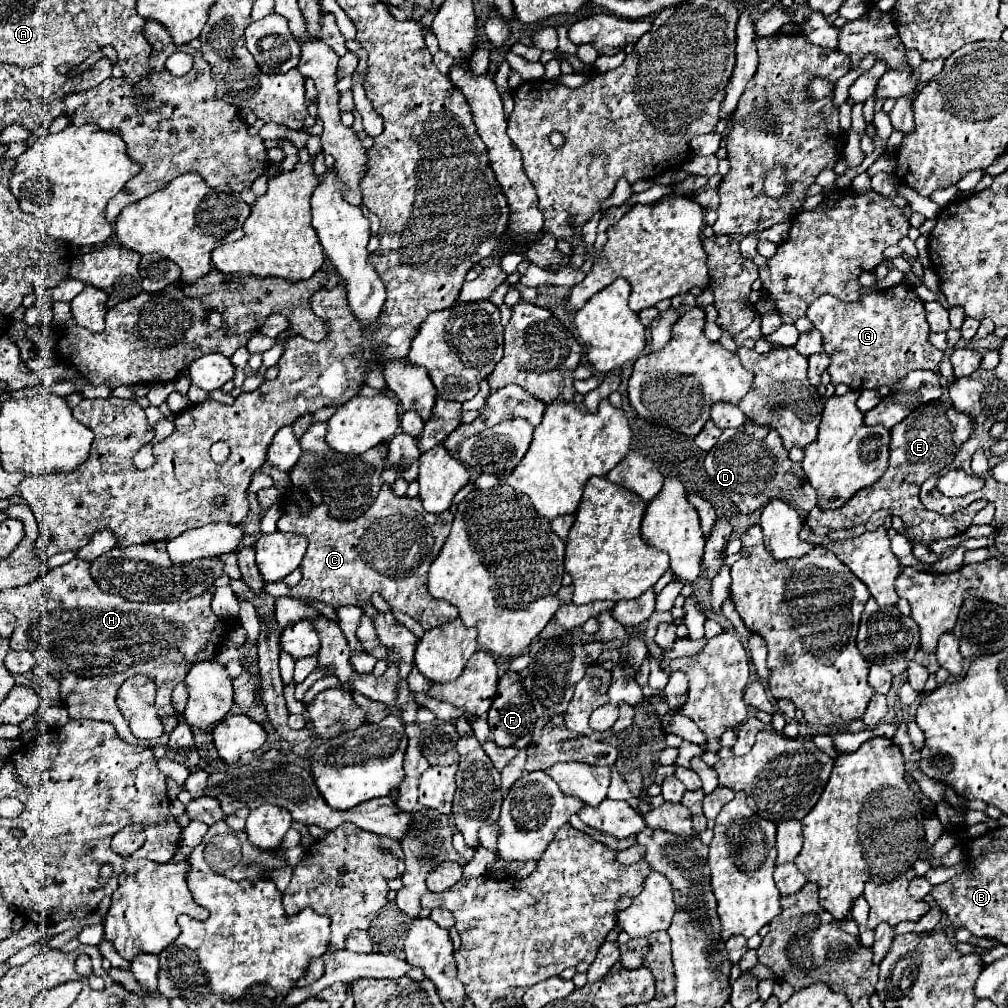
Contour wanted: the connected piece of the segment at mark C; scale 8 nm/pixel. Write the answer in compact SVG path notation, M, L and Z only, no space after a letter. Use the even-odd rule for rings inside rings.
M387 483L381 485L377 501L373 501L367 513L357 521L331 519L325 503L311 503L311 499L297 487L287 489L279 499L283 513L277 521L277 529L303 533L309 539L307 553L299 567L303 577L295 587L291 587L289 597L303 603L321 601L339 609L343 605L367 605L371 603L371 595L379 593L393 609L419 621L425 631L459 615L457 607L433 599L427 591L427 569L449 535L453 513L427 513L419 497L395 497Z

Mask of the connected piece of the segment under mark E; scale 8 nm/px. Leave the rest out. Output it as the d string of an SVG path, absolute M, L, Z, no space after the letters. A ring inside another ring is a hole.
M931 401L917 407L913 413L909 413L909 417L905 417L901 423L897 423L891 429L891 445L889 445L891 461L881 481L877 481L869 489L861 489L861 493L857 493L857 497L847 501L841 509L821 511L819 507L815 507L807 515L807 525L811 529L819 525L825 525L831 529L847 529L857 523L865 523L873 511L885 509L889 515L897 515L903 519L907 529L905 537L909 541L921 541L927 545L933 539L945 539L945 537L963 533L971 525L973 515L981 511L988 502L978 500L953 515L939 515L921 505L919 487L921 487L921 481L925 481L925 477L931 477L933 471L941 471L949 465L949 461L953 461L957 449L969 439L971 433L973 433L973 419L967 413L953 409L949 403Z

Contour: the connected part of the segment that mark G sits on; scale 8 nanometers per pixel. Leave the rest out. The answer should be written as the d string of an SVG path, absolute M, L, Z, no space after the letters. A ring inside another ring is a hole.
M909 283L863 295L855 303L821 295L807 309L807 319L823 335L823 349L831 357L827 371L833 385L845 383L857 391L873 389L879 397L887 397L889 389L909 371L937 369L943 359L943 353L929 341L923 301Z

